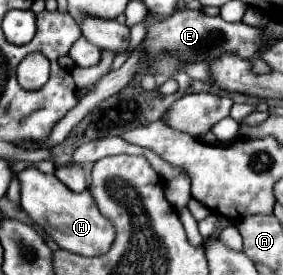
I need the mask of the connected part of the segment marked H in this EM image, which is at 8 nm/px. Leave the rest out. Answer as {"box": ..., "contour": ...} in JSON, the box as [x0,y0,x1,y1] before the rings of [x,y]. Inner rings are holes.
{"box":[17,166,115,256],"contour":[[[35,166],[21,170],[17,180],[21,186],[21,208],[57,242],[59,248],[81,256],[99,256],[109,250],[115,240],[115,230],[111,222],[99,214],[97,204],[87,190],[81,194],[71,192],[55,174],[45,174]]]}

